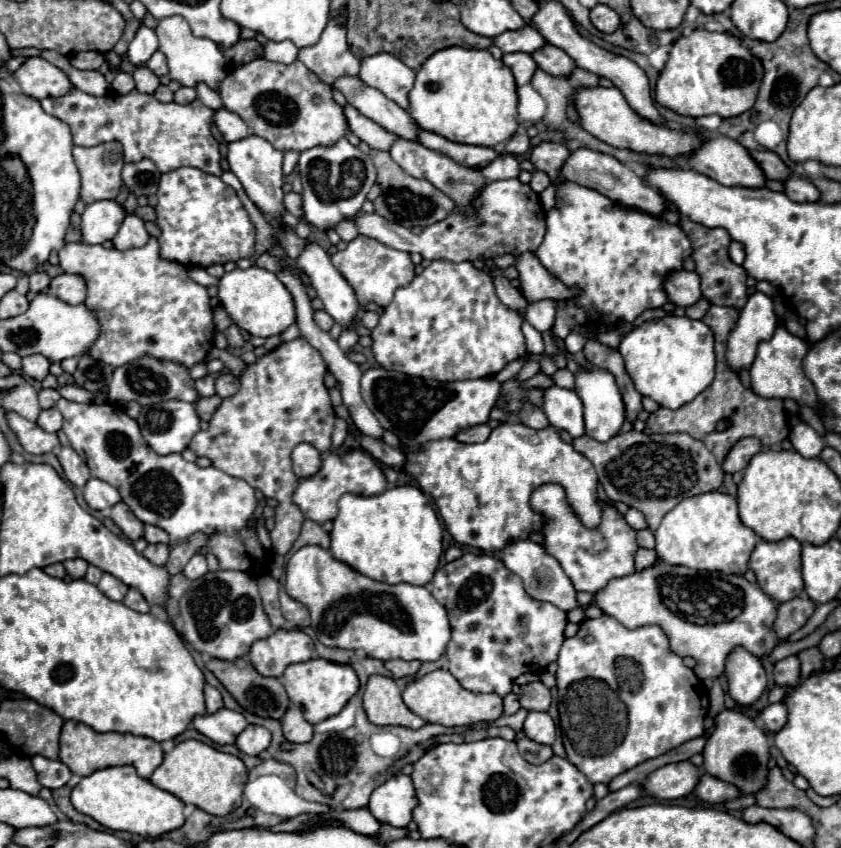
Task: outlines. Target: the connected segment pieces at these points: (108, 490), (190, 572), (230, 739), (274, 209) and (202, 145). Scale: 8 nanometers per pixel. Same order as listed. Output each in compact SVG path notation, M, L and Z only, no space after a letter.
M90 478L84 486L84 500L94 510L106 510L120 502L120 494L108 482L100 478Z
M196 554L190 558L190 562L186 564L186 568L182 570L182 574L188 578L188 580L196 580L200 576L204 576L204 572L208 572L206 568L206 558L202 554Z
M220 708L214 714L196 716L192 720L192 726L216 744L234 744L236 736L248 726L248 722L240 712Z
M248 136L244 140L228 144L230 170L238 176L238 180L242 182L248 198L258 206L258 210L264 214L266 222L276 230L276 234L272 236L272 246L270 246L268 254L272 254L280 262L288 258L288 254L286 254L286 250L284 250L284 246L280 242L280 236L278 236L278 234L284 232L284 222L282 222L282 216L284 216L284 204L282 204L282 198L284 198L284 190L282 190L282 184L284 184L282 158L284 158L284 154L280 150L272 148L272 144L268 144L268 140L264 140L260 136Z
M74 88L66 96L44 98L40 100L40 104L46 114L56 116L70 126L76 146L90 148L102 142L116 140L124 146L126 162L140 162L142 158L148 158L160 172L172 172L182 166L192 166L202 172L222 176L220 144L210 130L214 122L214 110L204 106L200 100L180 106L176 102L158 102L154 96L142 94L138 90L132 90L124 96L112 92L96 98Z

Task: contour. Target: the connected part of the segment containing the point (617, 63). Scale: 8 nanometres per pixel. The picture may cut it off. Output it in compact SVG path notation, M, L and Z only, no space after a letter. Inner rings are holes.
M548 2L546 6L542 6L542 8L536 12L532 24L534 24L536 30L546 38L546 42L550 42L550 44L562 48L562 50L576 62L578 68L584 68L584 70L588 70L588 72L594 72L594 74L598 74L598 76L604 76L604 78L612 80L612 84L624 94L624 98L628 100L628 104L630 104L642 118L664 124L664 120L660 118L658 110L656 110L654 104L652 104L650 90L648 90L648 78L646 78L644 70L642 70L640 66L636 66L632 60L628 60L628 58L624 58L624 56L616 56L616 54L612 54L612 52L608 52L608 50L596 46L594 42L586 40L584 36L580 36L580 34L576 32L576 28L574 28L574 22L570 20L570 16L566 14L566 10L564 10L564 6L562 6L560 2Z

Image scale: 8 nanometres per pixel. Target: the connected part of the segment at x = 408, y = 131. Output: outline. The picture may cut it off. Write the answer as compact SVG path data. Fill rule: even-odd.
M344 76L334 84L334 88L338 88L346 96L346 100L354 108L358 108L364 116L368 116L382 128L388 128L388 132L392 132L404 140L418 142L416 126L410 120L410 114L404 108L400 108L398 104L392 104L392 100L388 100L376 88L366 86L358 76L354 76L354 78Z

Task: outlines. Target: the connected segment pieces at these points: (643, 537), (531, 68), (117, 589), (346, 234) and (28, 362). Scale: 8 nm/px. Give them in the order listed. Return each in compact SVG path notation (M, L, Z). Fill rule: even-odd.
M644 528L644 530L638 530L636 532L636 542L640 548L654 548L654 534L652 530Z
M514 52L514 54L504 54L502 62L512 70L514 78L516 78L516 86L524 86L532 80L532 72L536 72L536 62L532 60L530 54L524 52Z
M104 574L102 580L98 582L98 590L104 592L110 600L122 602L124 596L126 596L126 592L128 592L128 586L126 586L122 580L118 580L116 576L112 576L112 574Z
M350 220L340 222L340 224L336 226L336 232L338 232L338 236L340 236L344 242L352 242L352 240L358 236L356 222L350 222Z
M32 354L22 358L22 372L38 382L42 382L48 376L48 366L50 362L42 354Z

